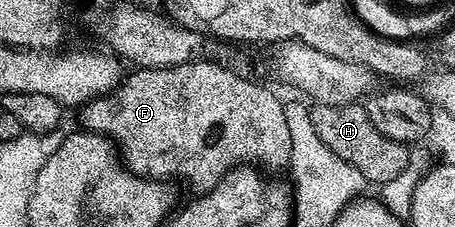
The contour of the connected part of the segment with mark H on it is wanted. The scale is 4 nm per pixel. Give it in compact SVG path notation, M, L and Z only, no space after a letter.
M320 103L310 107L312 117L312 129L316 129L316 137L340 157L340 161L348 161L352 169L362 174L367 184L386 183L393 185L396 177L404 173L404 169L410 160L411 148L400 141L386 137L373 125L371 118L366 112L365 106L358 103L345 103L337 107Z

